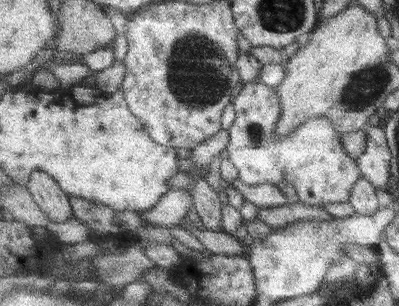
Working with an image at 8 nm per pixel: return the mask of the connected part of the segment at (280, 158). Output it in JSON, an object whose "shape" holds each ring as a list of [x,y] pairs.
{"shape":[[[258,80],[248,82],[233,100],[236,109],[236,120],[229,128],[230,140],[226,152],[228,158],[238,170],[239,180],[249,186],[259,186],[265,183],[289,185],[298,196],[300,203],[312,207],[326,207],[326,204],[344,203],[351,200],[353,188],[363,178],[358,160],[354,160],[344,144],[338,129],[332,125],[328,117],[314,117],[300,126],[299,130],[288,135],[276,135],[276,124],[282,116],[282,100],[274,87]]]}

